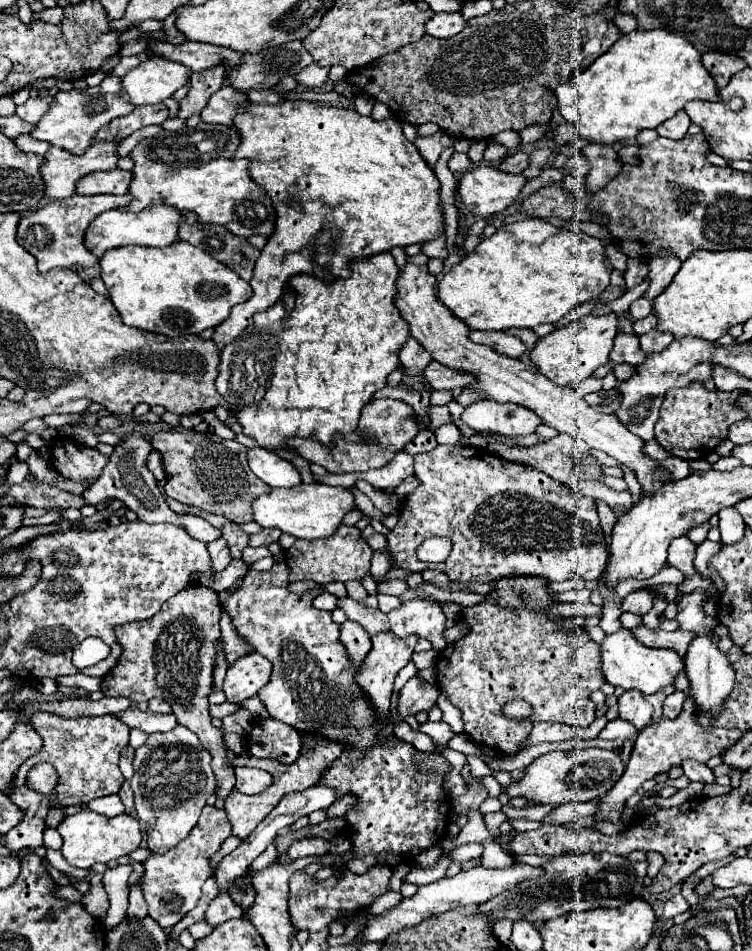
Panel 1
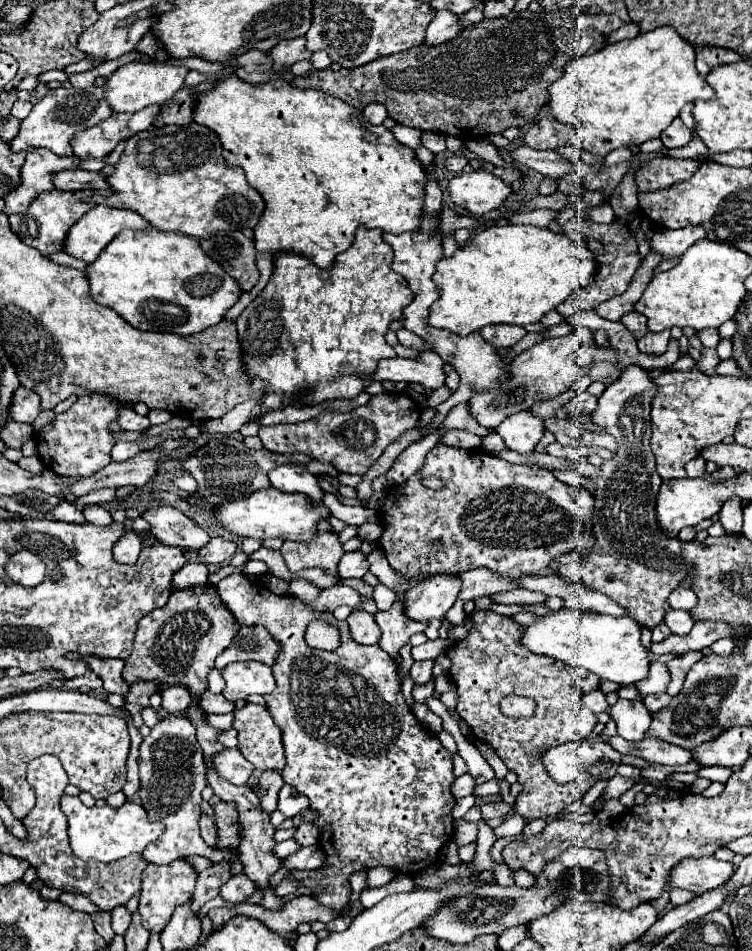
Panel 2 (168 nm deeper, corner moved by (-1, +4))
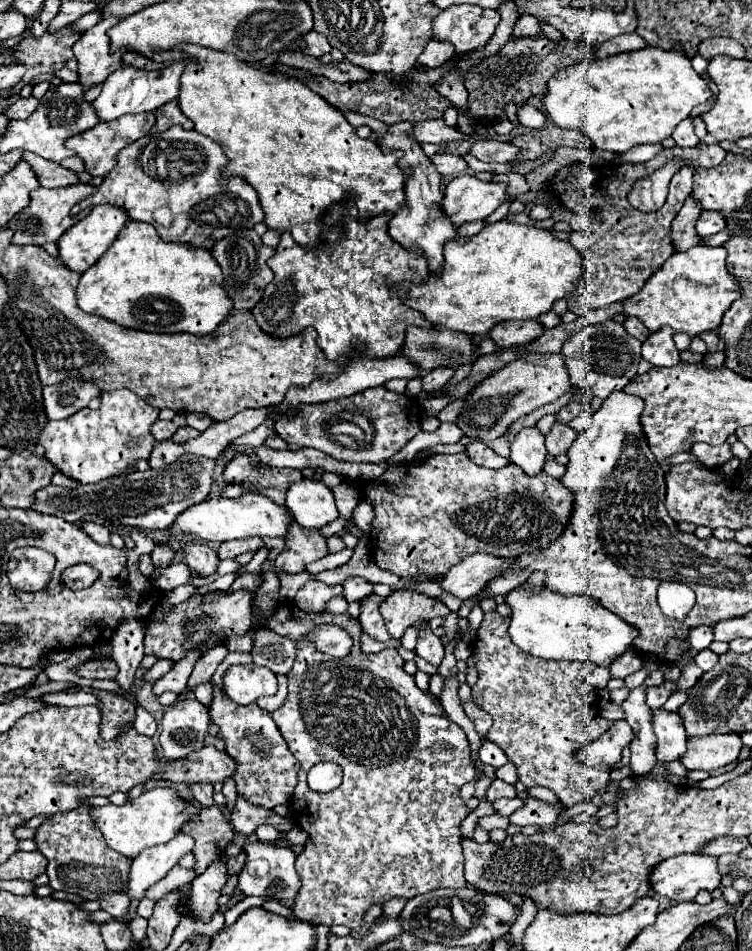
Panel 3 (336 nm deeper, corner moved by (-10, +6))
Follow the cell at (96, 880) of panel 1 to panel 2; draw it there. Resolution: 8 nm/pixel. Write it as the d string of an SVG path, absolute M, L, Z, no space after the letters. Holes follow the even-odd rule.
M63 892L63 894L59 896L59 900L61 900L63 904L67 904L67 906L71 906L73 910L81 910L81 912L87 912L87 914L99 912L99 908L97 908L93 902L89 902L89 898L85 898L83 894L69 894L69 892Z

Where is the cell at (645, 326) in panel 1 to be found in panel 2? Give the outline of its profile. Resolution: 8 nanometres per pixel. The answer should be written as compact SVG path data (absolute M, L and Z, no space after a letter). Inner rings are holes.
M633 310L629 316L621 318L621 322L627 326L627 330L635 336L635 338L641 338L649 328L647 328L647 320L643 314L637 314L637 310Z

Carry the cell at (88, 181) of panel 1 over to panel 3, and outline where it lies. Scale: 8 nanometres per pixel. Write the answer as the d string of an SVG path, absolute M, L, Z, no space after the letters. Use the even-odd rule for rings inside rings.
M24 152L22 160L32 168L32 172L36 174L36 178L38 178L42 188L50 188L52 190L52 188L64 188L64 186L70 186L70 184L78 182L76 172L66 170L60 164L42 160L40 156L34 156L32 152Z

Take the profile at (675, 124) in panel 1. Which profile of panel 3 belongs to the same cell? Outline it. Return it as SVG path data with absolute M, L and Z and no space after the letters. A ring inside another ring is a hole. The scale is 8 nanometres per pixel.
M692 118L682 120L682 122L676 126L676 130L674 130L672 138L676 140L676 144L678 144L678 146L696 146L696 144L700 142L700 140L698 140L698 136L694 134Z

